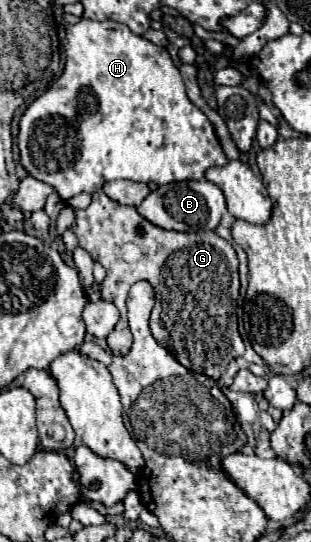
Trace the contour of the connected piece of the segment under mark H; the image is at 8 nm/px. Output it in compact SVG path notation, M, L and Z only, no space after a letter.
M81 18L77 24L67 26L65 42L67 62L63 74L57 78L53 88L27 106L19 120L17 134L21 166L29 176L53 186L61 200L67 202L81 192L93 194L101 190L105 182L121 178L145 184L155 182L159 186L201 180L207 168L223 166L227 162L213 124L185 96L181 74L163 46L133 34L125 24L113 20L95 22L89 18Z

